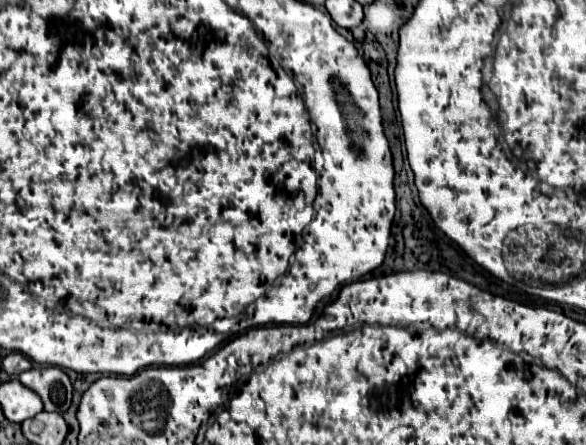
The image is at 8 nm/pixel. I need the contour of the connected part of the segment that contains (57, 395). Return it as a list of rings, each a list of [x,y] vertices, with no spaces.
[[[34,367],[24,371],[20,381],[40,395],[44,401],[44,411],[64,413],[72,403],[72,383],[62,369]]]

